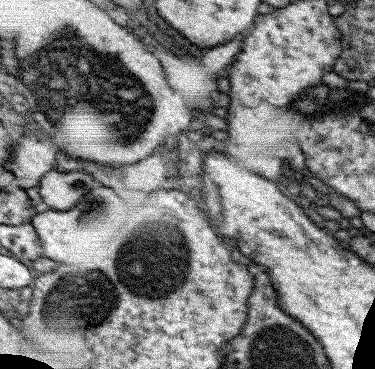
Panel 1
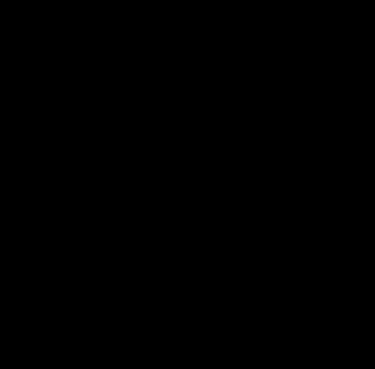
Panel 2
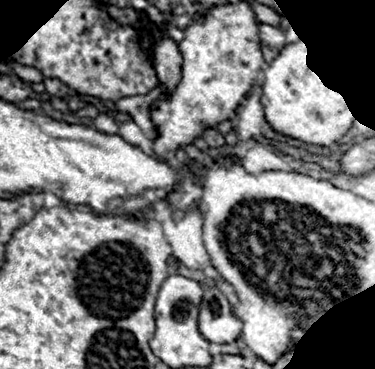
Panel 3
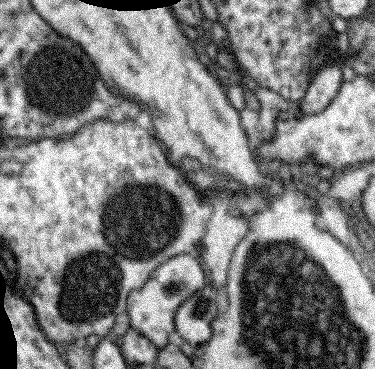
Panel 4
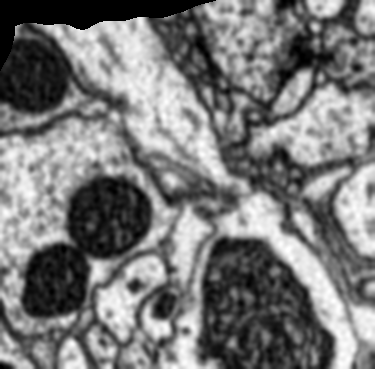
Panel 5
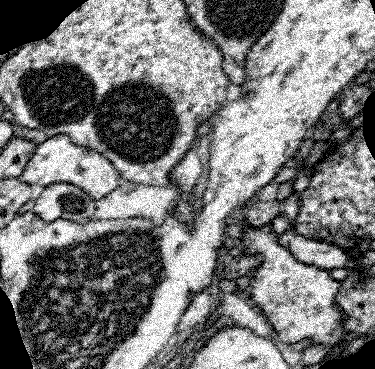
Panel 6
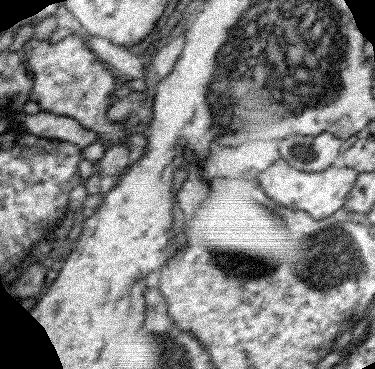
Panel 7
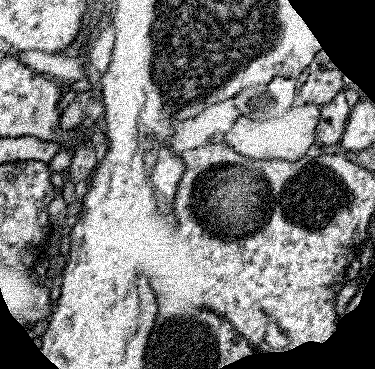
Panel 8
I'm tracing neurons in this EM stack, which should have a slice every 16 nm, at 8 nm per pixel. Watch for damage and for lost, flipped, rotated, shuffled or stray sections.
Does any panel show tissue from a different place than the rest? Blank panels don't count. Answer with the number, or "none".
none

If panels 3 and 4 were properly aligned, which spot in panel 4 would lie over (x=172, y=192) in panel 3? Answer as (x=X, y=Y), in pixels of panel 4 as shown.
(x=242, y=191)

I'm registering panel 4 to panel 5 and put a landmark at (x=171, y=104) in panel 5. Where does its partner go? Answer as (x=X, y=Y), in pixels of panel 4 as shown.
(x=201, y=106)

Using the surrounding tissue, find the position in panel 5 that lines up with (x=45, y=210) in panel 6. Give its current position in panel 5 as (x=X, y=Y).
(x=160, y=333)

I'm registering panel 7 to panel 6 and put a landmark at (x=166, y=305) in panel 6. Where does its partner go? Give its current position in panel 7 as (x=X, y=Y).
(x=198, y=60)

